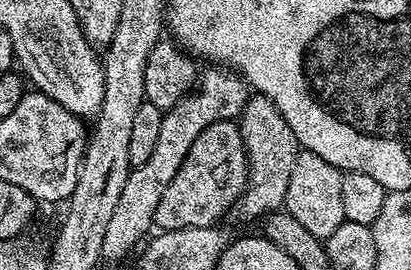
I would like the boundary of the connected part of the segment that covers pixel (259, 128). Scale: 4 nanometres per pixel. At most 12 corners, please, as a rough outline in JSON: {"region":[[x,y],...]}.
{"region":[[263,93],[242,108],[250,178],[228,214],[281,210],[300,146]]}

